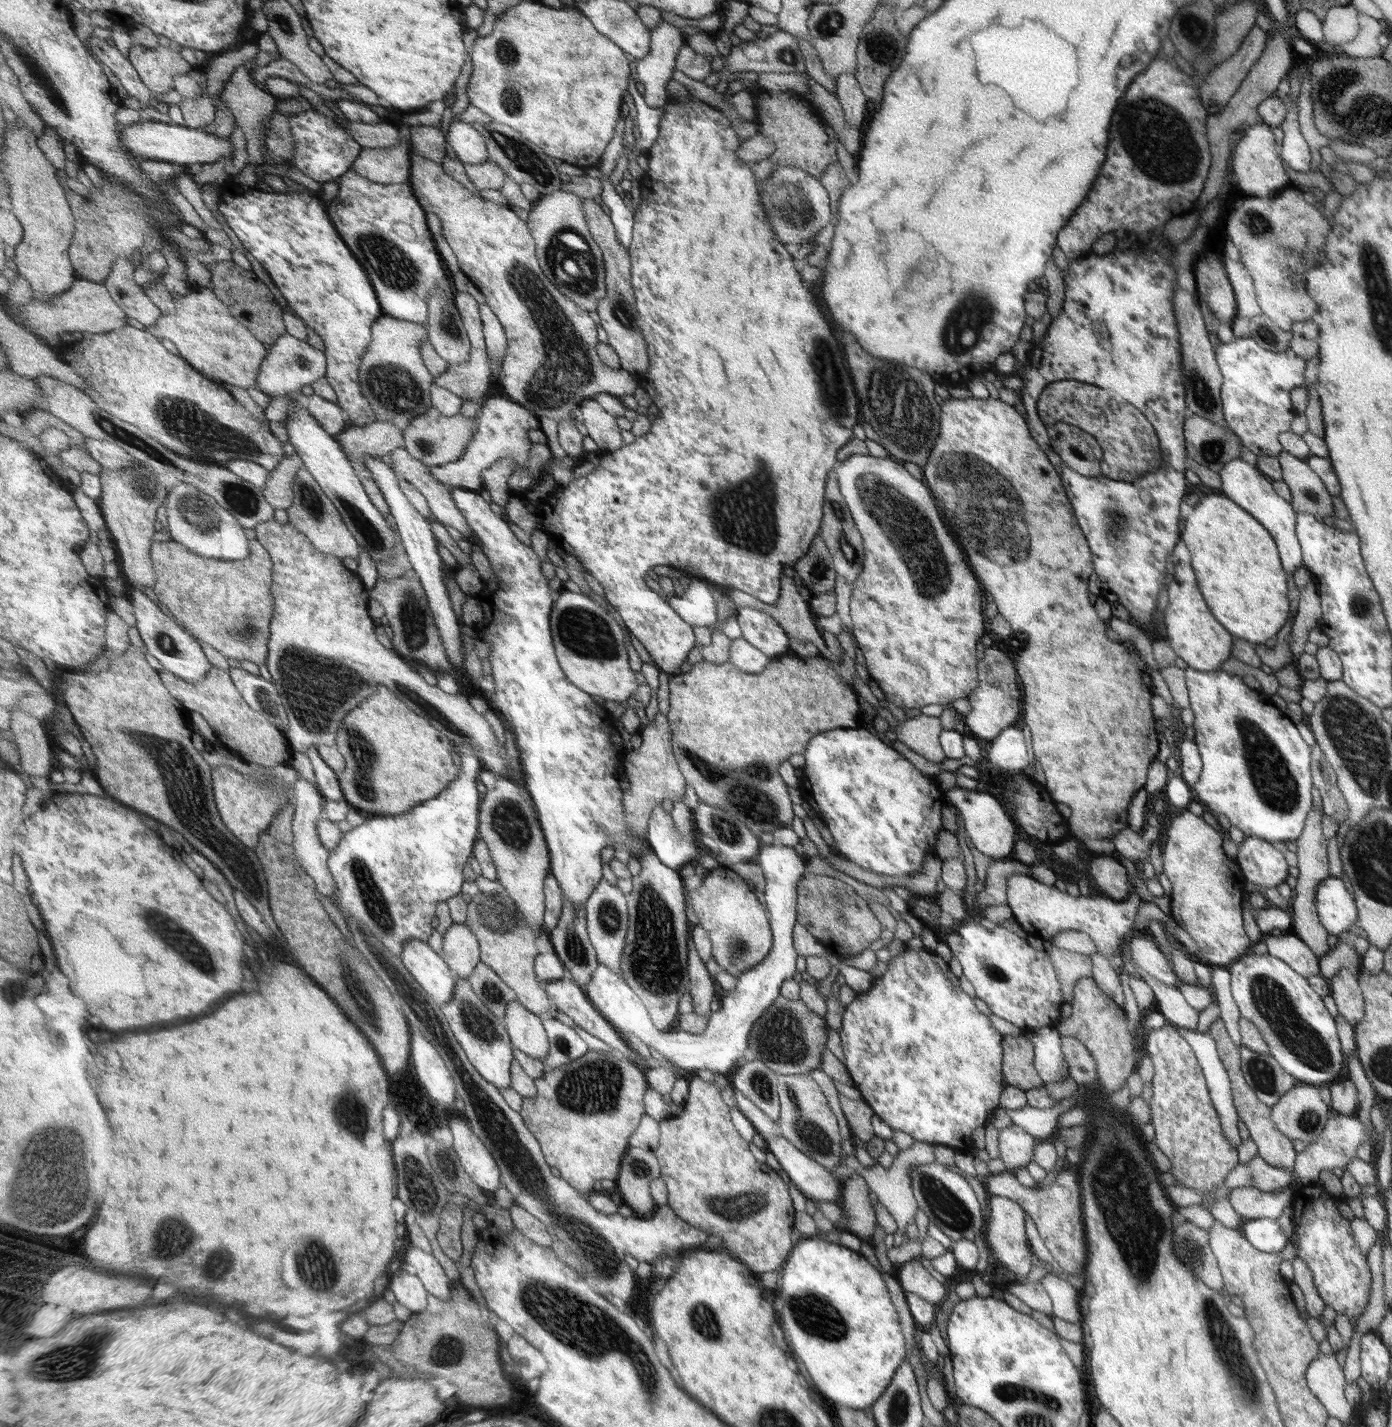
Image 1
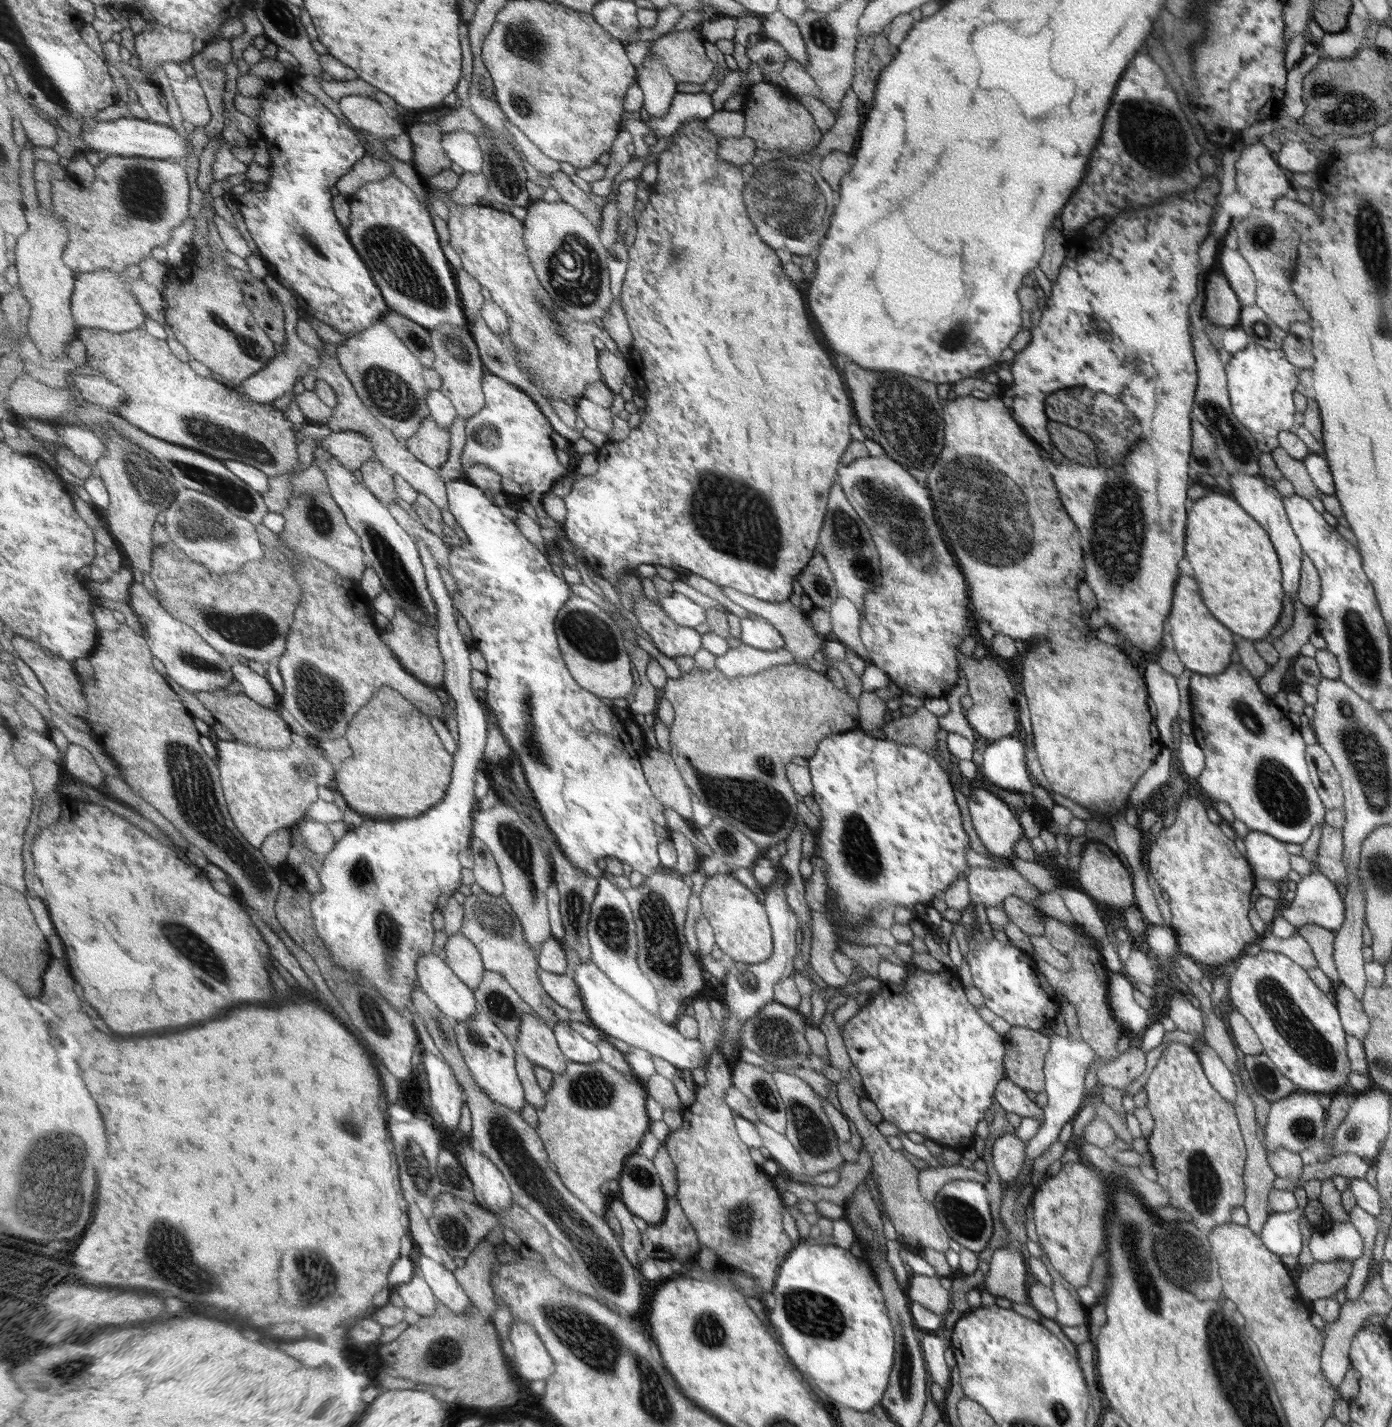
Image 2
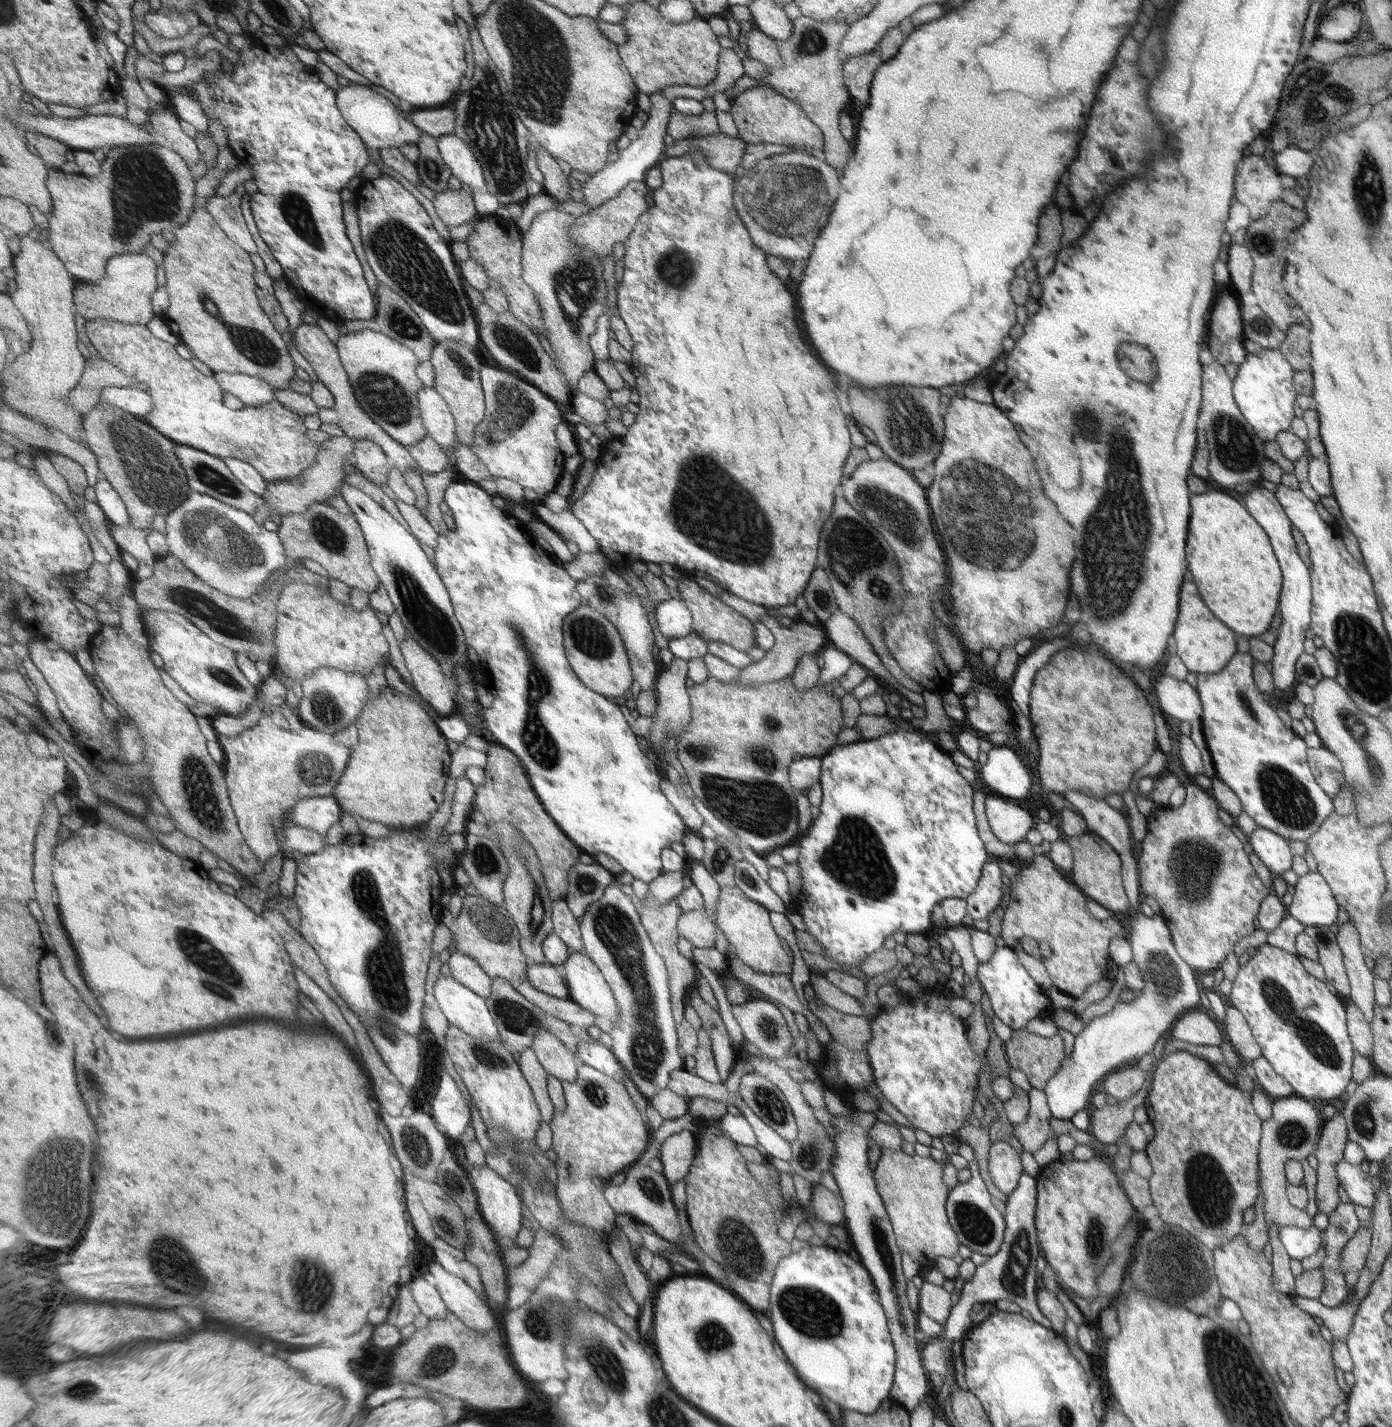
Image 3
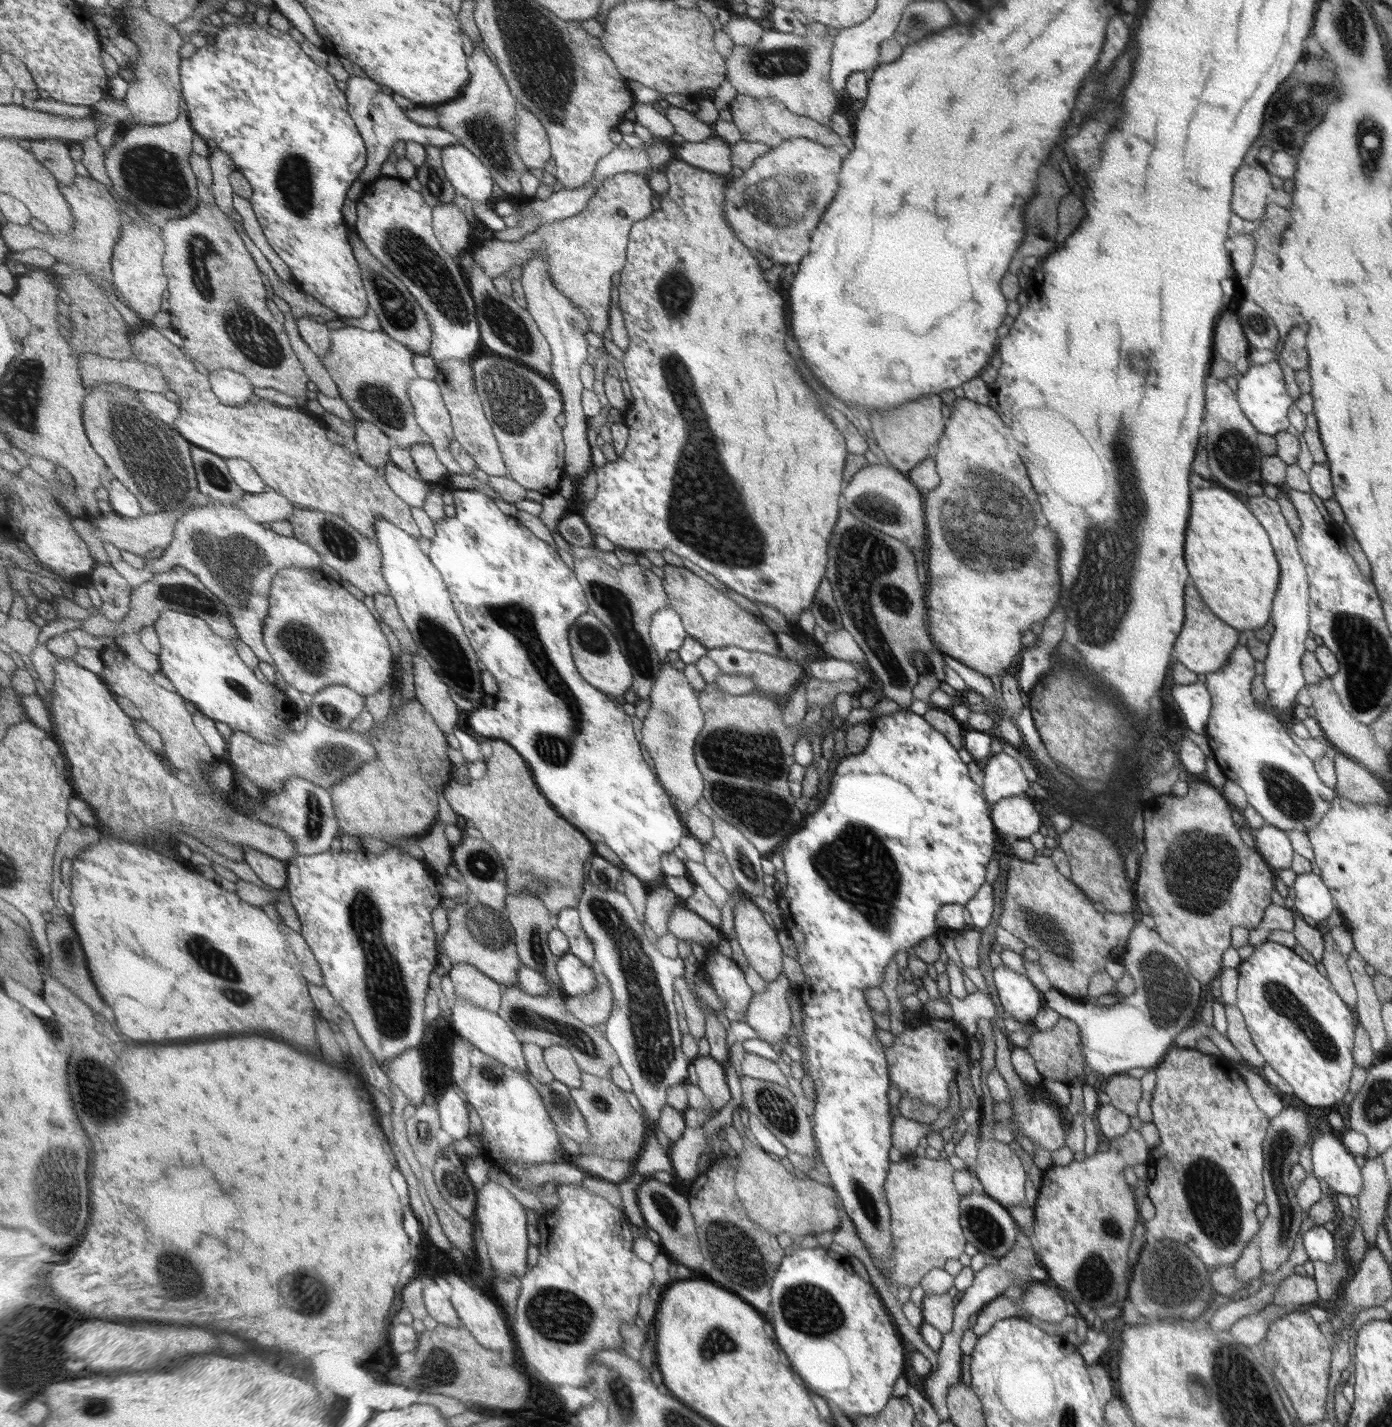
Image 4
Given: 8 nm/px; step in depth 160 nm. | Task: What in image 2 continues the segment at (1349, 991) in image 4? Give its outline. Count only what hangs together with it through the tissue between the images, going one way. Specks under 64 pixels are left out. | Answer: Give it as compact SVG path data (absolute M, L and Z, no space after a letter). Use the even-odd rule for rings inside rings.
M1307 924L1299 927L1297 934L1301 935L1310 945L1310 949L1318 961L1316 967L1323 972L1334 987L1341 985L1332 961L1334 936L1331 934L1331 931L1313 924Z

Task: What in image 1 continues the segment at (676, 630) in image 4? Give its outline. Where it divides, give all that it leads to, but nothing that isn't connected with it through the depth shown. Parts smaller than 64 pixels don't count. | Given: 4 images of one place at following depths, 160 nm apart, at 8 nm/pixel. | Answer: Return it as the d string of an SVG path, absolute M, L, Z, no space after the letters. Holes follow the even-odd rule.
M690 575L690 585L686 593L670 597L669 604L692 627L710 627L718 617L718 599L709 590L709 583L700 576Z

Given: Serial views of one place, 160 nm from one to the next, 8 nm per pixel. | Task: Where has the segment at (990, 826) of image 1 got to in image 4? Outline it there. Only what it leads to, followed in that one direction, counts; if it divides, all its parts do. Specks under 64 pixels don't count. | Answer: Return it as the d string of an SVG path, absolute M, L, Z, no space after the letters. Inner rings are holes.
M1017 795L993 804L991 820L1002 840L1007 837L1028 840L1033 832L1037 832L1041 818L1025 795Z

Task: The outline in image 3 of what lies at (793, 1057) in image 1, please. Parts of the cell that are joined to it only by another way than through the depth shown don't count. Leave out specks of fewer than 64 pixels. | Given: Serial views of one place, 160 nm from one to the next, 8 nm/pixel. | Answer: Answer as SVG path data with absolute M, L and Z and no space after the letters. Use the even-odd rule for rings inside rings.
M753 998L733 1008L742 1026L745 1043L751 1043L770 1059L787 1056L793 1046L789 1028L785 1026L779 1010L769 1001Z

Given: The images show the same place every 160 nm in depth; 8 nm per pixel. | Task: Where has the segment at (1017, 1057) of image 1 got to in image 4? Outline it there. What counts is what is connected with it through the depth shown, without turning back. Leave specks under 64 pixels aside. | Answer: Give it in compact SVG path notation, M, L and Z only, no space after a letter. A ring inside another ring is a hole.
M1058 1018L1053 1028L1044 1031L1036 1031L1028 1035L1028 1046L1024 1049L1030 1053L1037 1073L1039 1073L1040 1083L1045 1080L1054 1080L1056 1084L1067 1084L1071 1080L1079 1077L1085 1082L1086 1075L1083 1068L1089 1068L1084 1062L1084 1056L1077 1045L1079 1044L1078 1026L1065 1018ZM1083 1063L1085 1066L1083 1066Z

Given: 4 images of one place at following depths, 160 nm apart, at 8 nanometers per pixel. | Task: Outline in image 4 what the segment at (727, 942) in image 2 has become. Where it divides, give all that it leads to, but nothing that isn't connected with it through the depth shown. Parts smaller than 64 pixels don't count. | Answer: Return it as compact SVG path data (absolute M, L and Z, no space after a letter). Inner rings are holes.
M739 899L733 909L737 941L750 966L767 982L781 974L781 946L765 924L761 910L749 899Z

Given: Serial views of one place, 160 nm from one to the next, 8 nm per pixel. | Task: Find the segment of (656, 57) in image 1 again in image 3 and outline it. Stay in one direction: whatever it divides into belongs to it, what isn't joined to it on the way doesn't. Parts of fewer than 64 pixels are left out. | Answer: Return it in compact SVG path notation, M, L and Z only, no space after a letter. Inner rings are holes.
M664 91L651 93L649 98L651 109L648 119L639 127L638 139L633 140L626 149L621 151L615 161L609 162L603 170L583 182L580 189L584 195L583 203L588 204L589 208L597 208L604 202L617 198L631 182L646 182L648 172L662 162L663 151L666 147L663 138L668 134L668 126L675 110L674 103L665 96Z

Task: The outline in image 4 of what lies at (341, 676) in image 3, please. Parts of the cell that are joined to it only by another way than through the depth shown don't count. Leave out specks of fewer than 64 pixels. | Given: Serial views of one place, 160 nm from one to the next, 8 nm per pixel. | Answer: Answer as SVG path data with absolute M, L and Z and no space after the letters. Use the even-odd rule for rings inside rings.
M329 685L313 696L308 713L335 731L350 730L351 722L365 710L365 697L343 685Z

